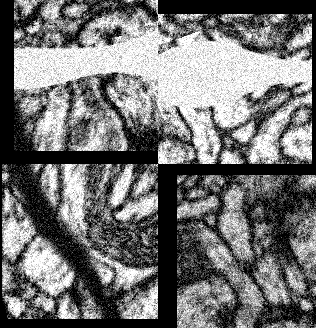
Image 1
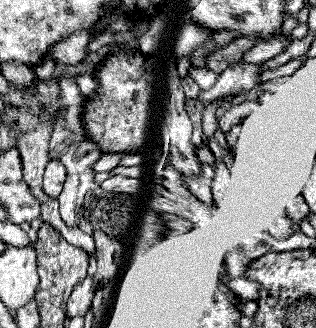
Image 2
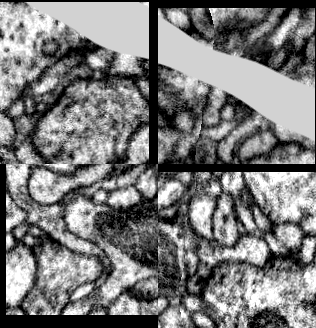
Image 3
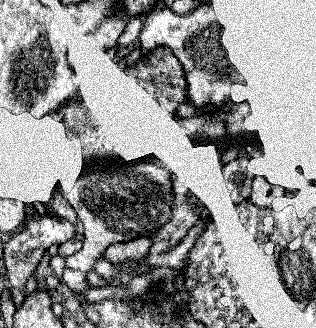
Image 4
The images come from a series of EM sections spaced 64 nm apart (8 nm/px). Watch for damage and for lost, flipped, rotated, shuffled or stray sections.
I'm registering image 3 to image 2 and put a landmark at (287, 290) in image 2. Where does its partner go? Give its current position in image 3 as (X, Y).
(249, 309)

